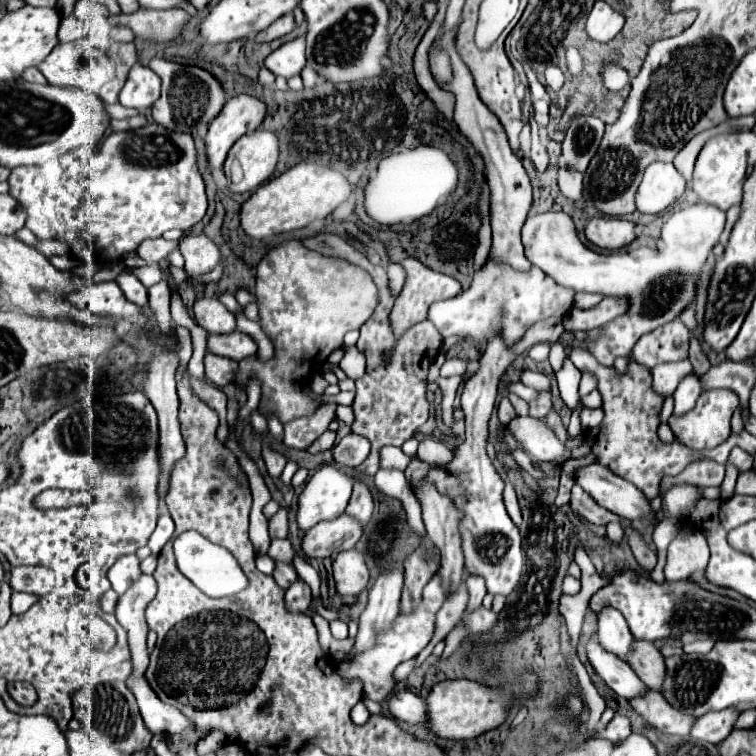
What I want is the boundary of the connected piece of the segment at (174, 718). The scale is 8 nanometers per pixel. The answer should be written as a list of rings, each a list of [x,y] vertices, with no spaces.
[[[131,673],[129,679],[127,679],[127,687],[135,695],[135,699],[139,703],[139,709],[141,709],[141,717],[145,721],[145,727],[153,735],[163,735],[163,733],[173,735],[173,733],[183,731],[189,725],[187,717],[179,709],[175,709],[171,705],[165,705],[153,693],[153,689],[149,687],[145,677],[139,677],[139,675]]]

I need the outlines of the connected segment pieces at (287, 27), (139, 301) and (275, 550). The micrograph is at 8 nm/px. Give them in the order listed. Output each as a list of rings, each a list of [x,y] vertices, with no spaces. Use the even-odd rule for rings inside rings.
[[[289,13],[289,15],[279,17],[267,31],[259,33],[255,39],[257,39],[259,43],[271,43],[271,41],[275,41],[275,39],[279,39],[279,37],[291,33],[293,29],[295,29],[295,19],[293,19],[293,15]]]
[[[121,271],[119,277],[115,279],[121,287],[121,291],[127,295],[127,299],[139,307],[147,305],[147,289],[143,287],[143,283],[131,273],[131,271]]]
[[[273,539],[269,547],[269,557],[273,559],[283,559],[293,565],[293,547],[289,539]]]

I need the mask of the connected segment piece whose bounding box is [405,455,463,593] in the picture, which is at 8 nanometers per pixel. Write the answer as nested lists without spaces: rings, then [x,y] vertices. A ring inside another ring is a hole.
[[[413,455],[411,457],[411,463],[405,469],[405,477],[407,477],[407,483],[409,483],[411,491],[413,491],[413,495],[421,503],[423,523],[425,523],[425,529],[427,529],[427,537],[441,551],[439,575],[443,577],[443,585],[445,585],[445,589],[449,593],[449,591],[453,591],[459,585],[461,575],[463,575],[463,549],[461,549],[461,535],[459,535],[459,523],[463,521],[463,511],[459,511],[459,507],[455,507],[455,501],[449,495],[439,493],[437,487],[435,487],[435,483],[431,483],[427,479],[429,477],[429,471],[433,467],[435,465],[431,465],[427,461],[421,461],[417,455]]]

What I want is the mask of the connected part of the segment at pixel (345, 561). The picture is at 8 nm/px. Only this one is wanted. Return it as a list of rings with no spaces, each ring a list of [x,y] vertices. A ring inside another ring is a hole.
[[[357,549],[341,551],[333,557],[333,577],[337,583],[337,595],[345,603],[353,603],[369,581],[363,555]]]

